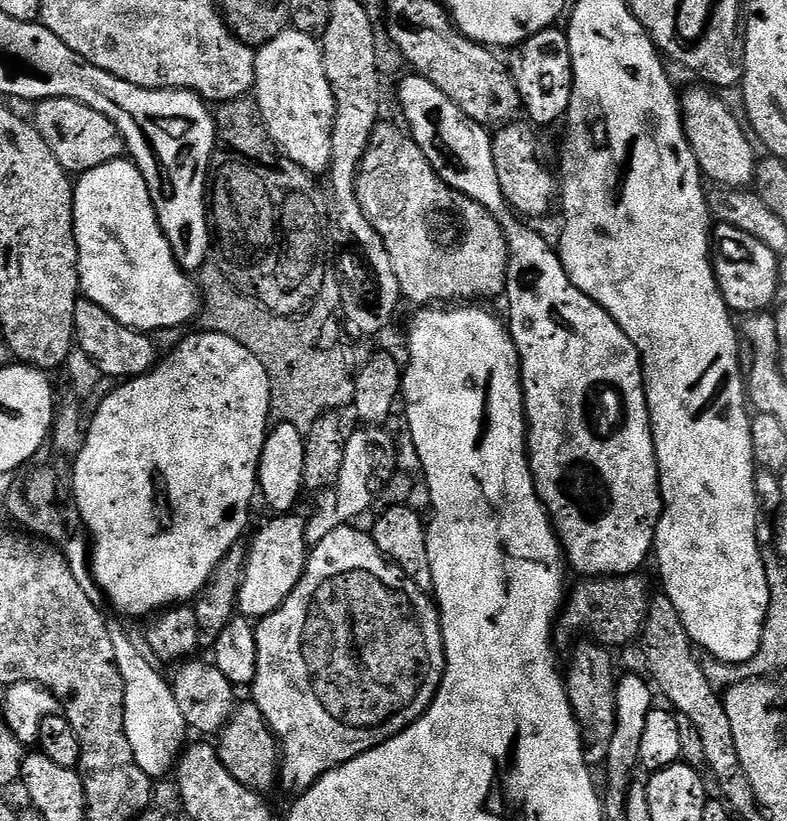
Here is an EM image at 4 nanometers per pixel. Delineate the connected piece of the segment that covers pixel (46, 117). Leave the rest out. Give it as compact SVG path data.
M50 98L41 100L35 105L34 123L38 134L46 138L46 146L50 146L54 158L69 174L89 172L110 160L119 160L125 155L124 139L120 131L98 110L86 106L82 102L74 102L70 98Z

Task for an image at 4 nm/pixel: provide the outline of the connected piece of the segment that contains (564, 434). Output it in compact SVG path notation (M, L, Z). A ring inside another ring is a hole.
M415 74L407 75L401 78L400 85L396 88L396 100L400 103L400 112L404 115L405 120L403 123L413 142L418 146L418 150L422 150L422 154L426 154L426 162L430 162L430 166L438 174L438 178L442 178L442 182L446 182L446 186L450 186L454 190L466 194L466 198L478 202L478 206L485 208L504 232L508 247L508 265L506 265L506 278L504 279L506 301L508 300L506 327L511 332L512 340L520 355L520 382L524 386L524 418L528 437L528 465L532 471L532 481L536 492L540 495L544 509L548 511L548 518L551 520L553 528L556 529L556 539L560 541L563 555L566 557L567 563L569 565L572 563L581 572L579 575L584 578L635 573L640 570L644 559L647 556L649 559L650 553L653 551L656 543L656 527L662 511L660 471L656 461L656 439L652 436L652 419L648 413L648 399L644 393L644 366L640 363L640 351L634 346L634 342L630 342L630 338L626 338L622 326L618 326L618 322L614 322L614 318L610 318L610 314L606 314L606 310L602 310L602 306L598 306L598 302L594 302L586 294L582 294L582 290L578 290L578 286L574 286L574 282L570 282L560 261L559 251L553 245L551 248L547 238L542 233L535 232L528 225L531 223L521 219L508 205L502 194L502 186L498 186L498 170L494 170L493 133L485 125L474 122L469 116L462 114L462 110L458 110L458 106L454 106L454 102L450 102L450 98L446 98L446 94L442 94L442 90L438 90L438 86L434 86L434 82Z

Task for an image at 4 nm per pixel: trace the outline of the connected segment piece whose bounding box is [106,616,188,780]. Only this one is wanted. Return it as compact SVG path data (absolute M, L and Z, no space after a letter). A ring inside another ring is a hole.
M118 616L106 618L110 642L113 644L114 660L123 682L123 721L126 738L133 751L134 760L142 771L158 780L173 769L183 749L182 736L188 732L185 718L174 698L169 681L152 666L153 661L132 642Z

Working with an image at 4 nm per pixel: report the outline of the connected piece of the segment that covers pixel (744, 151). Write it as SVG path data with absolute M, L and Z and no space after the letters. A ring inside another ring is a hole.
M699 87L683 93L680 114L684 122L684 133L701 173L709 181L712 179L711 183L716 186L744 188L751 185L756 175L757 159L746 143L741 121L736 120L730 110L726 110L715 91Z

